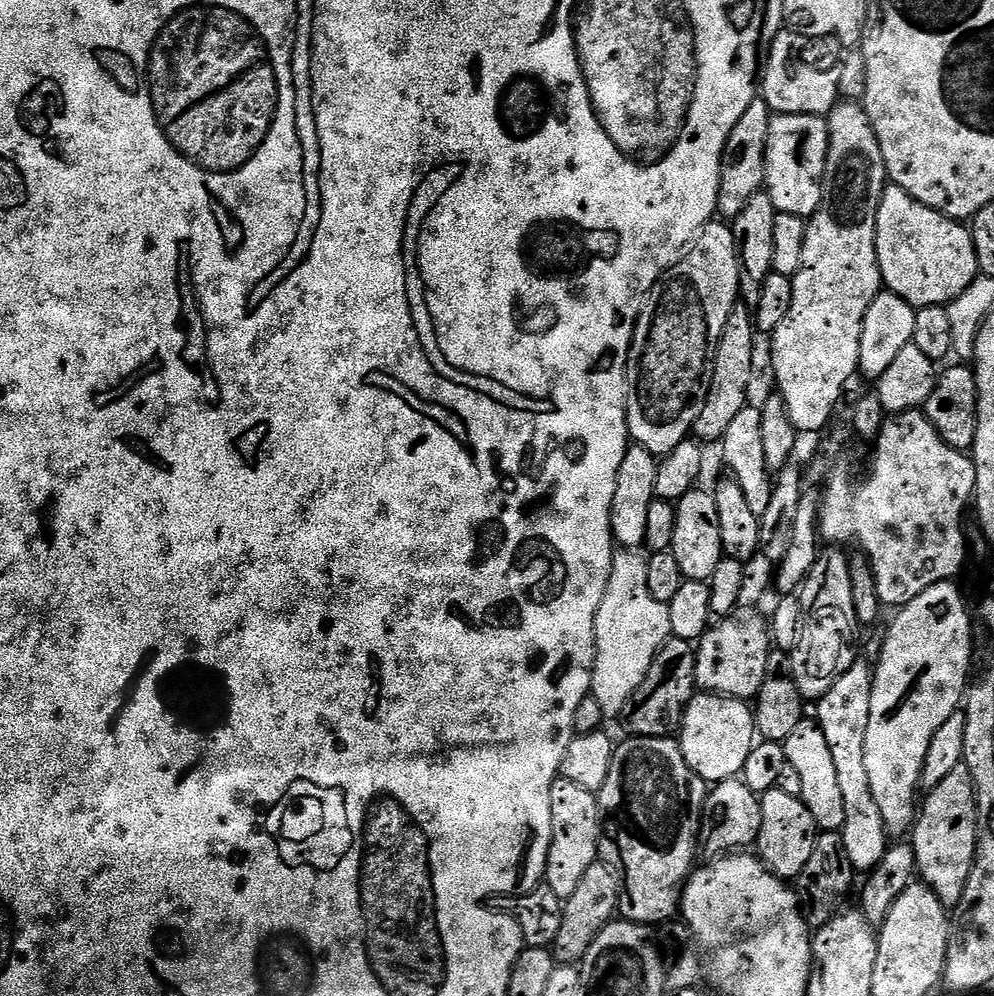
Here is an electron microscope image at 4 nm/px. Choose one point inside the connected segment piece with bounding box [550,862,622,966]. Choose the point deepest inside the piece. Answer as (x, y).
(595, 902)

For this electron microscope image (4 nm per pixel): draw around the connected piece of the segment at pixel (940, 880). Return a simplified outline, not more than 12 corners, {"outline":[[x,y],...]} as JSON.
{"outline":[[962,762],[910,832],[922,883],[955,910],[970,878],[976,803]]}

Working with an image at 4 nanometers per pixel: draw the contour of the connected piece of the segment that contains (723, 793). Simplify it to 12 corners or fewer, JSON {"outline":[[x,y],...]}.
{"outline":[[743,779],[707,789],[699,847],[719,858],[755,845],[757,789]]}

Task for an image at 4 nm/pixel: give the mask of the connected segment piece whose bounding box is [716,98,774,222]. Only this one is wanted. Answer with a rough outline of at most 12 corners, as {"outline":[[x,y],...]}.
{"outline":[[763,98],[738,118],[720,163],[717,213],[731,222],[765,187],[774,113]]}

